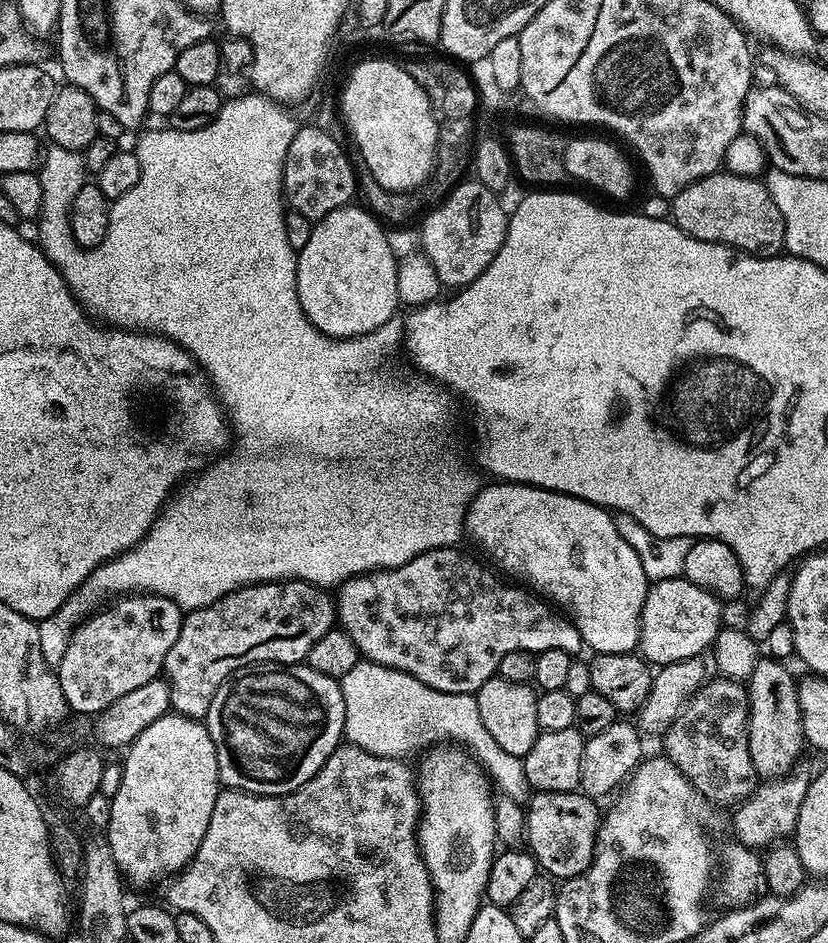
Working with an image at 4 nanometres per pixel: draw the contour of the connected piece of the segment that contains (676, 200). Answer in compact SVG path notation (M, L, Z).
M721 170L695 180L670 200L671 219L686 234L724 244L749 256L778 256L785 251L784 219L763 179Z

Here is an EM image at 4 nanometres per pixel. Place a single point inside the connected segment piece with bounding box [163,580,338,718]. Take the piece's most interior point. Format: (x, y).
(256, 625)

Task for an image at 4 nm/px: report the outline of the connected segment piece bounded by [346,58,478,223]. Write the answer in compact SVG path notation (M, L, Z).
M416 58L410 61L406 60L403 63L407 73L424 88L431 99L443 95L446 97L446 104L448 104L450 112L457 113L460 110L457 116L448 114L443 117L443 125L439 130L439 140L436 143L436 163L427 183L420 185L414 192L399 193L388 191L384 186L379 185L378 180L371 174L362 152L358 150L356 145L352 144L347 147L348 161L356 172L357 185L361 197L364 196L366 200L364 201L365 205L373 215L387 223L400 222L406 219L408 214L421 201L434 204L443 200L463 179L462 174L467 166L469 169L474 152L474 139L472 140L472 124L474 120L471 116L475 106L476 108L478 106L478 93L471 75L465 69L462 71L458 68L460 66L457 63L446 58L443 59L441 61L438 58L430 58L426 61Z

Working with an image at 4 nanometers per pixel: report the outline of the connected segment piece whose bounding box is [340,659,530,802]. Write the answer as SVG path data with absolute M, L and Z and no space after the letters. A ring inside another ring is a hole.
M361 659L354 670L344 676L340 689L344 699L344 734L347 743L375 756L404 758L407 752L424 748L435 740L453 740L456 743L453 745L463 746L471 753L495 785L497 782L499 791L519 802L529 799L530 789L523 759L506 754L506 750L502 750L502 746L490 738L490 730L482 726L482 714L478 714L475 695L434 690L402 670L387 668L366 659Z

